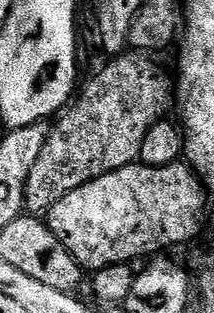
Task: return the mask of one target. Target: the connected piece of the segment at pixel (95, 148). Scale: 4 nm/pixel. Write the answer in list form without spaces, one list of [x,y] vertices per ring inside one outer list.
[[[122,54],[111,62],[107,68],[102,68],[86,84],[86,89],[77,93],[76,99],[57,117],[51,127],[50,136],[44,142],[44,150],[40,150],[40,158],[36,158],[36,166],[28,174],[26,183],[26,198],[24,208],[30,214],[46,214],[54,207],[54,203],[63,200],[69,192],[74,192],[80,186],[100,178],[104,174],[118,172],[122,168],[135,163],[142,155],[144,134],[152,130],[157,120],[167,115],[166,107],[172,104],[172,84],[166,81],[166,76],[154,64],[149,64],[146,58],[134,54]]]

